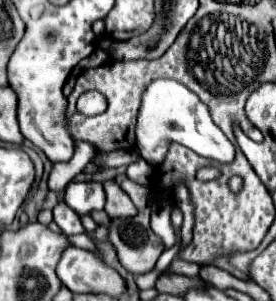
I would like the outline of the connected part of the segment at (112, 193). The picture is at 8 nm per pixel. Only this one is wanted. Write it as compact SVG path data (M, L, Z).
M108 180L103 186L106 193L105 212L109 214L109 218L125 218L137 214L137 208L117 183Z

